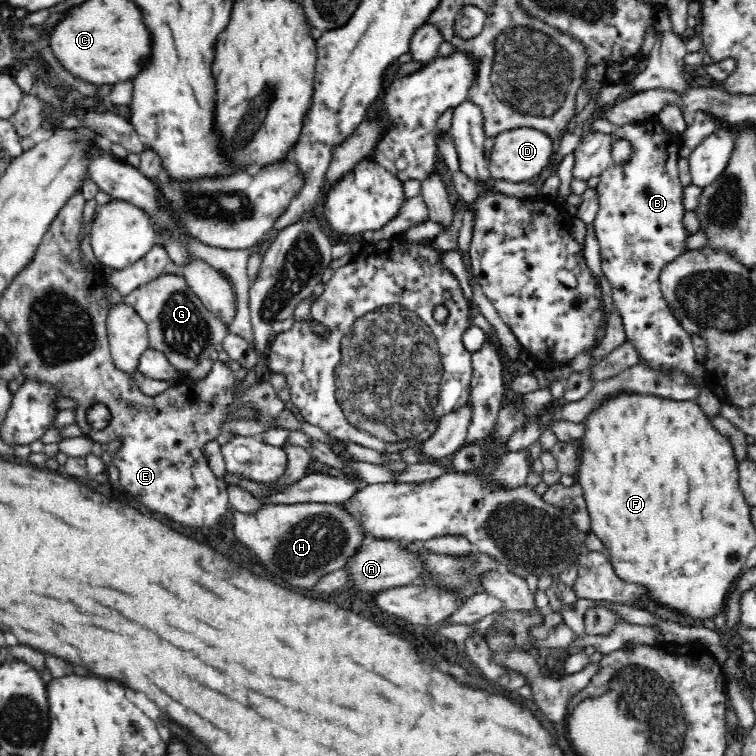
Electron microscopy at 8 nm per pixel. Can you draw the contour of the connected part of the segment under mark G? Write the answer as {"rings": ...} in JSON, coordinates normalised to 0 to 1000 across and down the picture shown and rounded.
{"rings":[[[218,362],[201,370],[196,376],[176,384],[163,393],[194,429],[197,443],[197,462],[206,463],[220,472],[235,491],[258,488],[269,476],[280,474],[286,468],[286,458],[295,456],[296,447],[304,440],[300,429],[283,413],[278,413],[270,401],[257,389],[239,362]]]}

